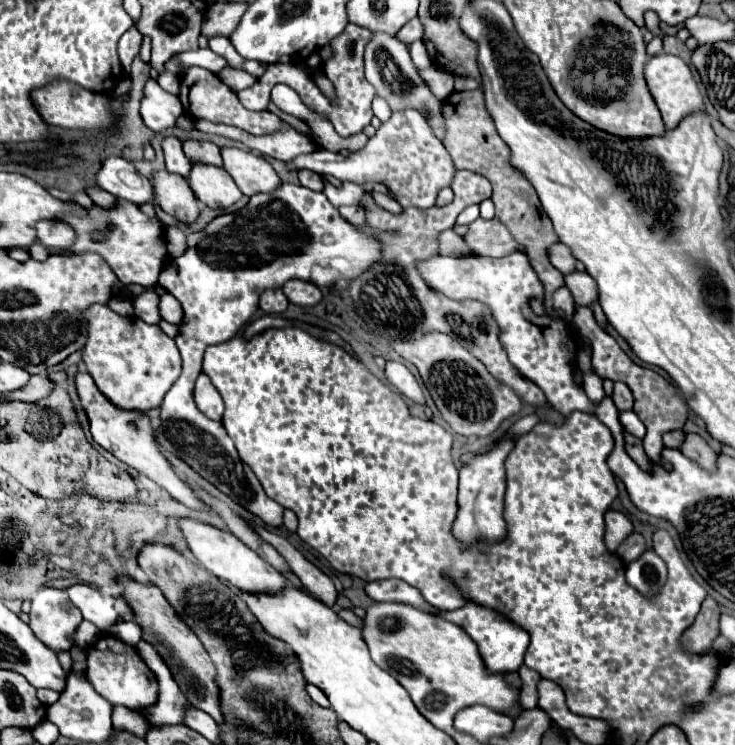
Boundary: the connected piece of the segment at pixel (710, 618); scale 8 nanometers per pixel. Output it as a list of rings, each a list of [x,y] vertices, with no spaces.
[[[707,596],[695,622],[683,632],[681,646],[689,652],[707,652],[711,648],[711,642],[719,634],[719,614],[719,604],[711,596]]]

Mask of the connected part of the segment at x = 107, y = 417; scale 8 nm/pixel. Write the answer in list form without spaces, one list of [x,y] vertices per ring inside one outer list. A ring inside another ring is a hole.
[[[79,372],[75,382],[77,382],[77,392],[81,398],[81,404],[89,416],[93,440],[99,446],[109,450],[115,458],[119,458],[127,466],[143,472],[147,478],[151,478],[155,484],[159,484],[163,490],[167,490],[181,504],[185,504],[193,510],[201,510],[201,512],[213,512],[209,506],[203,506],[203,500],[197,496],[197,492],[175,474],[171,462],[163,456],[159,442],[155,440],[155,430],[151,426],[151,418],[147,412],[125,412],[125,410],[115,408],[115,404],[111,404],[111,400],[107,400],[103,396],[103,392],[99,392],[99,388],[95,388],[95,382],[91,380],[89,372]]]

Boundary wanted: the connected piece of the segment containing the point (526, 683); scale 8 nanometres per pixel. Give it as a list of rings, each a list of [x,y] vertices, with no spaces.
[[[525,664],[517,670],[517,674],[521,678],[521,704],[523,704],[523,708],[531,710],[537,706],[537,684],[539,684],[541,676],[535,670],[527,668]]]

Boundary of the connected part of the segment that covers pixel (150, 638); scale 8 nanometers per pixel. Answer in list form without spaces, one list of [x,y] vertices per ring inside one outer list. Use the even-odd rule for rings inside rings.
[[[121,580],[121,584],[125,588],[123,598],[133,608],[133,612],[137,616],[135,622],[141,624],[141,628],[143,628],[143,640],[153,644],[157,648],[157,652],[163,656],[163,660],[169,664],[175,680],[179,682],[181,690],[187,694],[189,702],[195,708],[213,716],[213,720],[221,726],[223,712],[219,710],[219,688],[215,684],[215,664],[211,664],[211,658],[207,656],[207,650],[203,648],[203,644],[199,644],[199,638],[195,636],[195,632],[191,632],[187,628],[187,624],[183,624],[183,620],[179,620],[179,614],[173,612],[171,604],[167,604],[167,600],[159,588],[155,588],[151,584],[141,584],[135,580]]]

